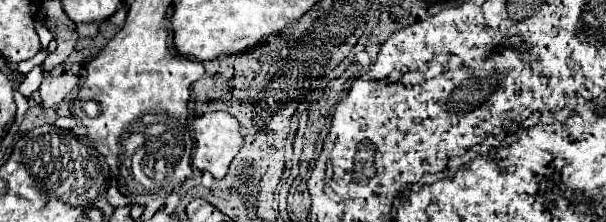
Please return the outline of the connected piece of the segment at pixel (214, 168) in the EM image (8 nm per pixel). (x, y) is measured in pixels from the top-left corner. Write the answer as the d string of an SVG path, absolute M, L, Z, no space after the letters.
M208 112L194 118L192 128L196 136L194 168L208 170L214 178L222 178L242 146L238 120L228 112Z

